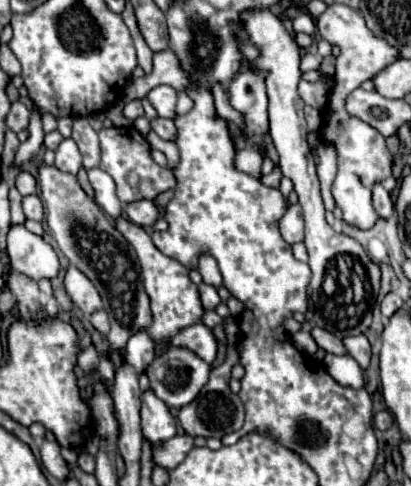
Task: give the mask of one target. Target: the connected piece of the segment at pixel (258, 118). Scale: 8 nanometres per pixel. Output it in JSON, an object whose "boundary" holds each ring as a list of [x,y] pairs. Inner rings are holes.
{"boundary":[[[240,72],[228,88],[230,104],[244,114],[246,134],[250,134],[250,146],[262,146],[262,134],[268,130],[268,96],[264,88],[264,76],[260,72]]]}

